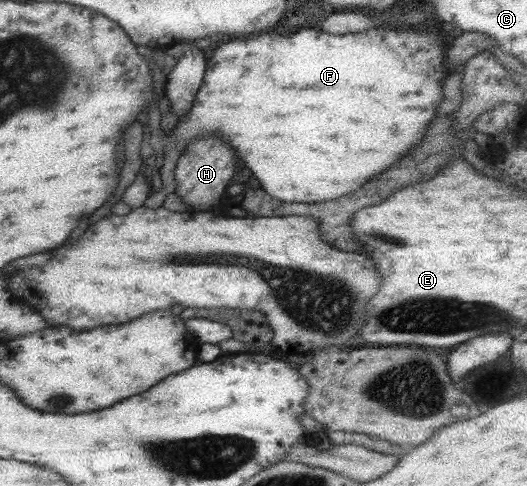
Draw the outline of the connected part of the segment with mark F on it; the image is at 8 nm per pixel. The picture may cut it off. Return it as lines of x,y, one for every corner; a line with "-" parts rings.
374,27
356,34
329,35
301,30
287,42
277,34
227,42
207,62
197,102
175,126
173,142
183,144
211,132
221,134
263,190
283,202
309,204
345,196
393,166
403,150
411,150
425,136
427,124
443,100
439,80
448,72
445,46
431,31
395,32

